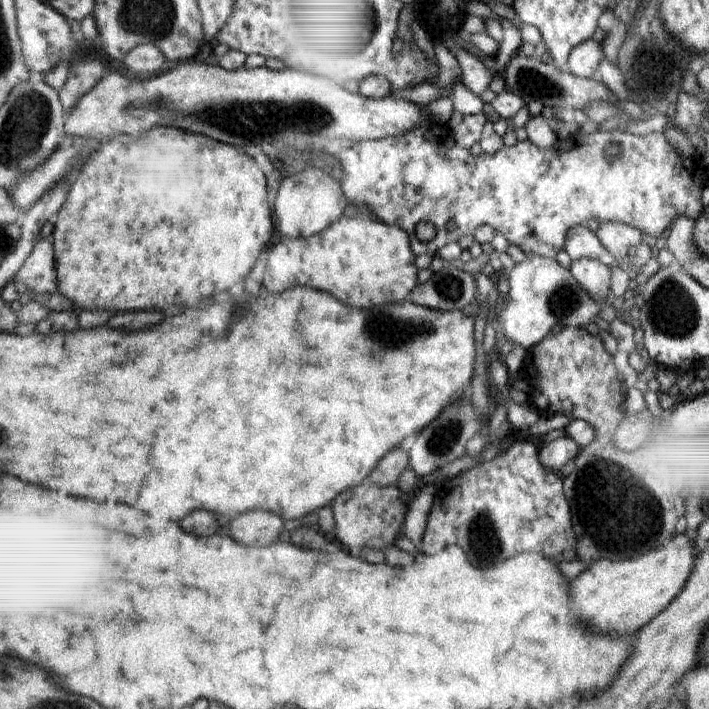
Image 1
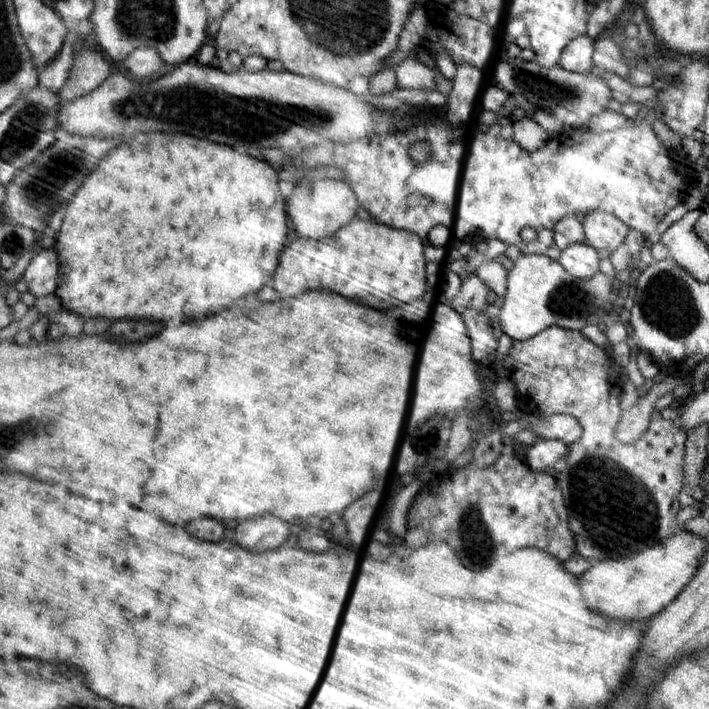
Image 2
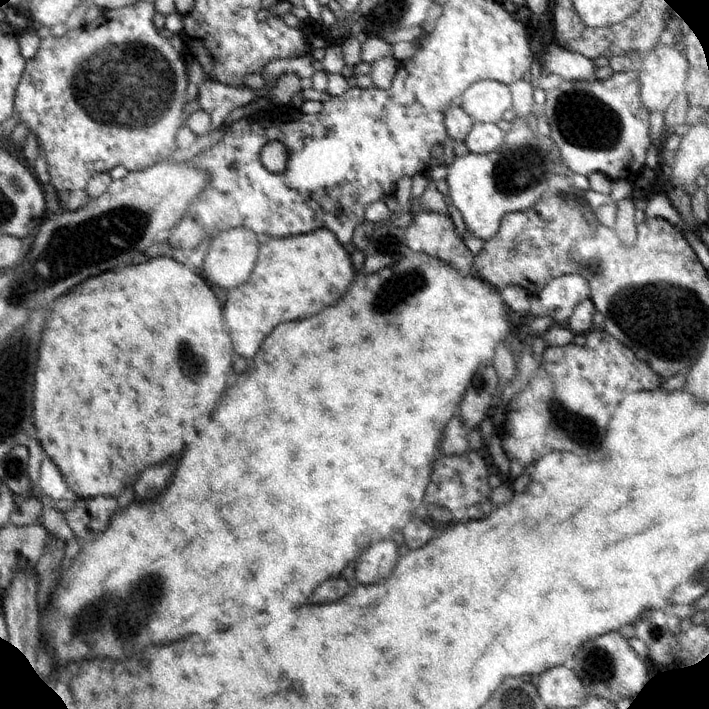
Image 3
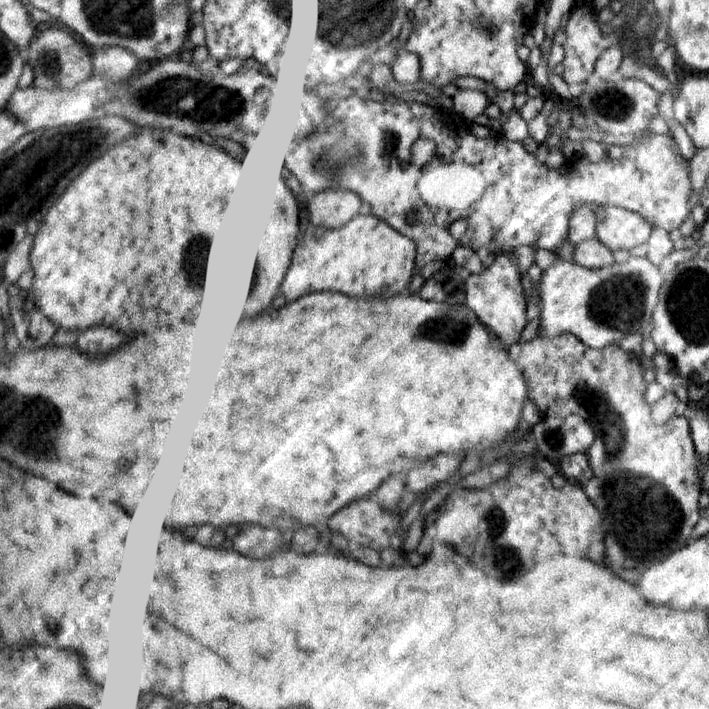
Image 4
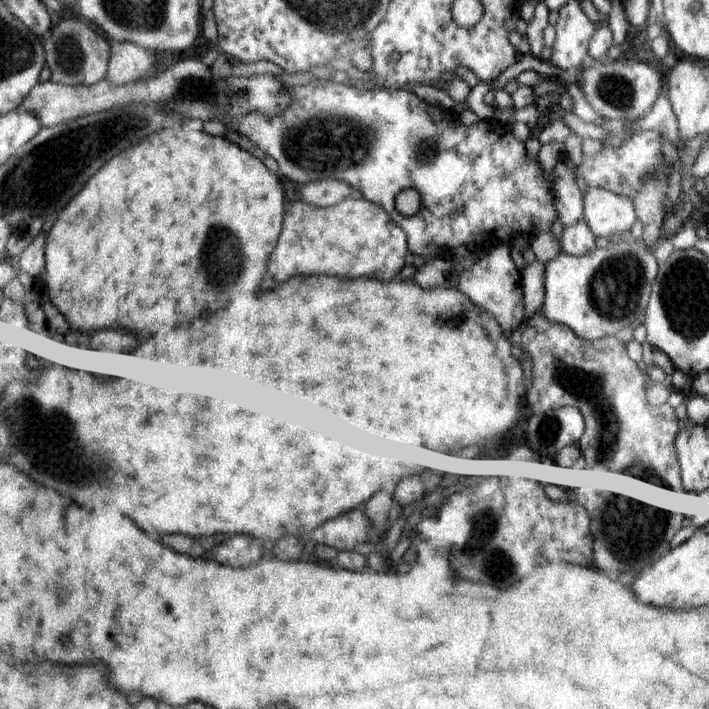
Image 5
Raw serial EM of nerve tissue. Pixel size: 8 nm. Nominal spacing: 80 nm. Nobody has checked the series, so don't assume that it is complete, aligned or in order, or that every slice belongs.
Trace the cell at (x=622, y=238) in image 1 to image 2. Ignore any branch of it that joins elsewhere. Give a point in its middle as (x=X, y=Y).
(x=604, y=231)

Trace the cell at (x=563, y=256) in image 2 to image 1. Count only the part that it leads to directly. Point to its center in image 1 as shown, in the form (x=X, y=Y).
(x=594, y=275)

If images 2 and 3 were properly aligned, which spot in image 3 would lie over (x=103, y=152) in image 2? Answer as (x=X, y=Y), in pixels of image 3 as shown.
(x=27, y=343)

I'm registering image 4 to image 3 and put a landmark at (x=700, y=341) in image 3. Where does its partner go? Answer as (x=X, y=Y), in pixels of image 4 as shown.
(x=656, y=553)

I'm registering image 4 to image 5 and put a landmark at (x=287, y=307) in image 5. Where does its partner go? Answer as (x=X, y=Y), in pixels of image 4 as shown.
(x=298, y=327)

